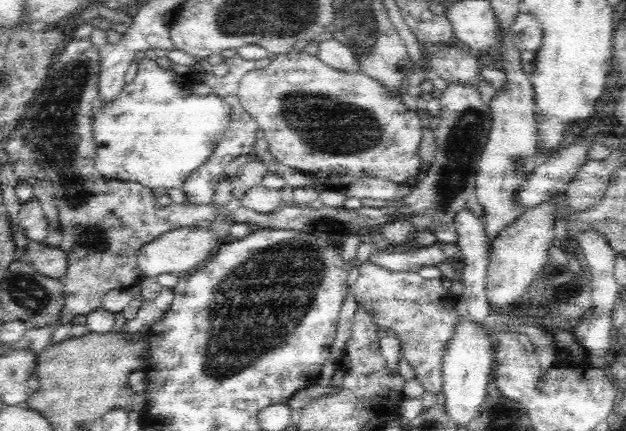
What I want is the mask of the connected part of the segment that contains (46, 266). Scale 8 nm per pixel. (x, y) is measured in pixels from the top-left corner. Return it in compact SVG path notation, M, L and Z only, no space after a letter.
M28 240L24 254L25 261L41 275L59 279L67 269L67 254L61 248L48 243Z

